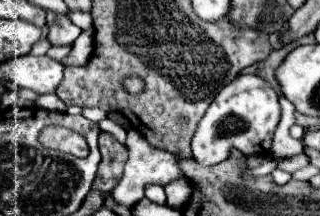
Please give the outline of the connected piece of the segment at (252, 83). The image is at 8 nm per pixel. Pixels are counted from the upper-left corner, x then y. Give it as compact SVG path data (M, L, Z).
M240 74L218 92L204 118L198 122L192 138L192 156L202 166L214 166L230 158L232 150L240 150L244 156L268 154L278 122L280 102L272 84L254 74Z

